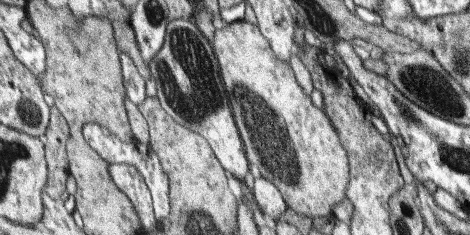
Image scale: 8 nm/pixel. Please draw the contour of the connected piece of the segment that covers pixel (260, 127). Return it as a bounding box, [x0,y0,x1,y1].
[214,20,350,219]

